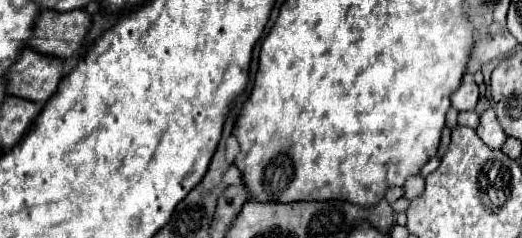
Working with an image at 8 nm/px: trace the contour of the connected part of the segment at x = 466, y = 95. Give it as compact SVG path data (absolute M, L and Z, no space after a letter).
M465 75L463 77L463 83L461 87L451 95L451 105L457 109L457 111L473 111L475 105L479 101L479 89L473 81L473 75Z

